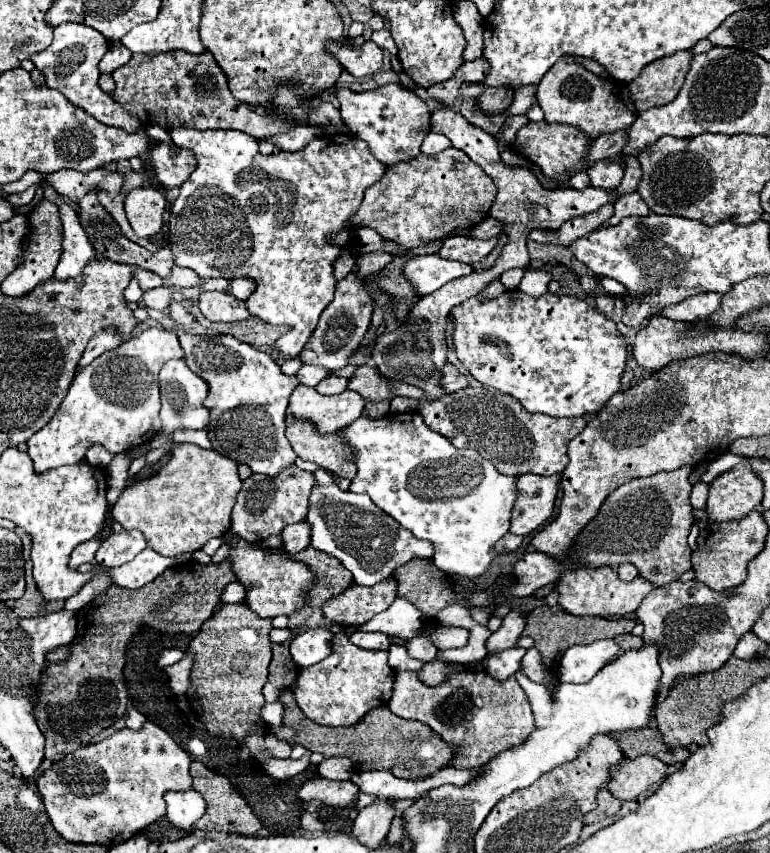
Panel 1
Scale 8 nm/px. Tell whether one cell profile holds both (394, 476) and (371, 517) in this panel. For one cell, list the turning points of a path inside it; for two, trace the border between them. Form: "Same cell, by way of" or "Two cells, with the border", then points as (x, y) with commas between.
Two cells, with the border (350, 491), (356, 494), (368, 495), (379, 509), (392, 516), (396, 522), (399, 522), (406, 530), (412, 532), (416, 538), (421, 540)

